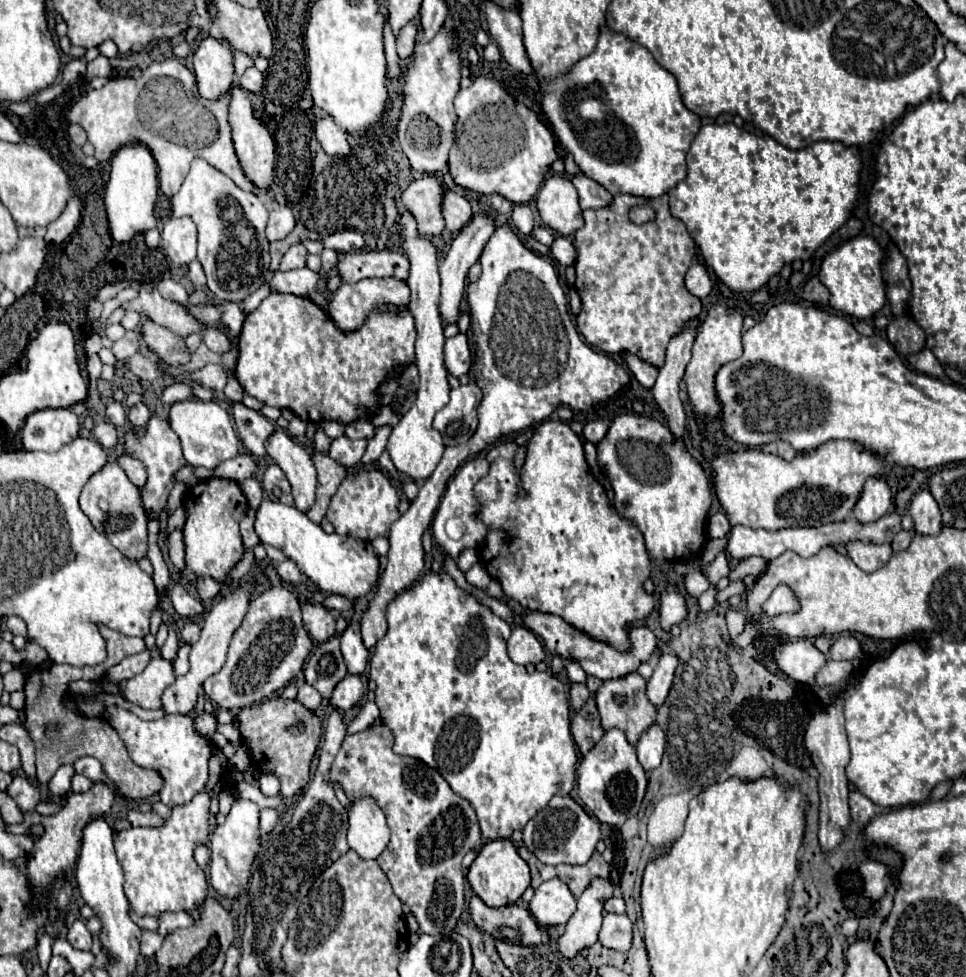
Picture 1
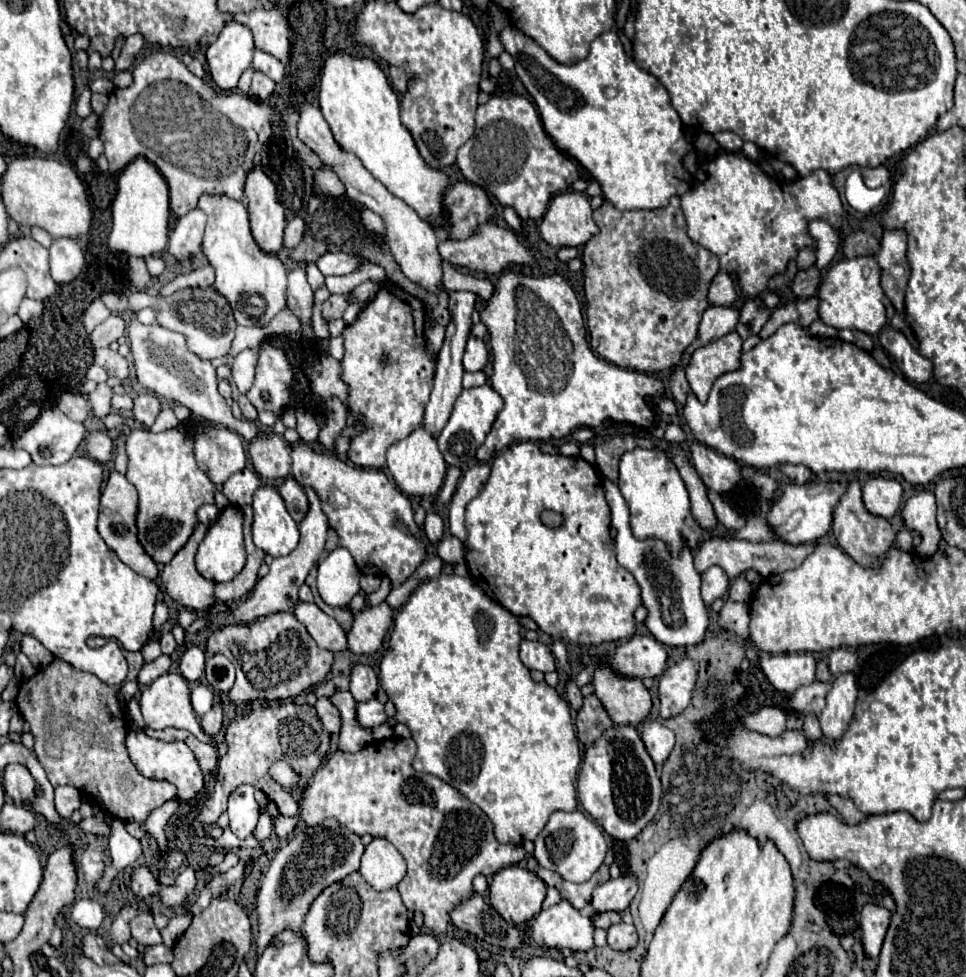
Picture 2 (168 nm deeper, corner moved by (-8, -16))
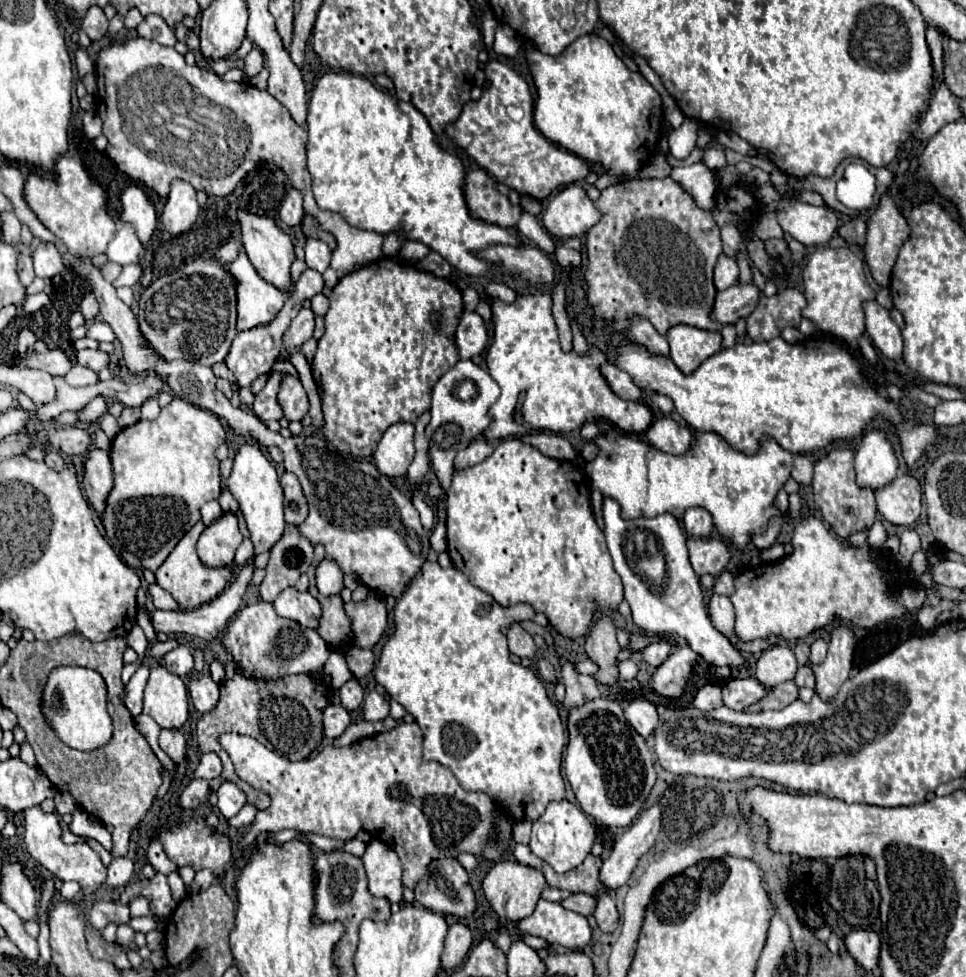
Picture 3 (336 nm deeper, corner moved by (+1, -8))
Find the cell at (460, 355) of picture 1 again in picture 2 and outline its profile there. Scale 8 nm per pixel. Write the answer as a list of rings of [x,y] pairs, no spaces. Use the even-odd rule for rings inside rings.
[[[468,338],[466,344],[466,352],[464,352],[464,370],[466,372],[480,372],[488,362],[488,352],[486,352],[486,344],[484,340],[476,340],[476,338]]]

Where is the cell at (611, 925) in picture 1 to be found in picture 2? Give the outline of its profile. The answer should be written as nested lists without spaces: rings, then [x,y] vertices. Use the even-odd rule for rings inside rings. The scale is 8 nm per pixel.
[[[622,922],[608,928],[608,946],[612,950],[626,952],[626,950],[632,950],[636,944],[638,944],[638,934],[636,934],[634,924]]]

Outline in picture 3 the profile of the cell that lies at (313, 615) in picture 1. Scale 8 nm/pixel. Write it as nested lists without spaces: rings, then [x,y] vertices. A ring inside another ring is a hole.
[[[285,588],[273,602],[281,618],[289,618],[307,628],[317,628],[321,618],[321,606],[317,598],[309,592],[299,592],[295,588]]]

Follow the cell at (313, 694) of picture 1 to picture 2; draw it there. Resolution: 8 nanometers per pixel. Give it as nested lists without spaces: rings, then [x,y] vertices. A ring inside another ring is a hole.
[[[318,698],[318,702],[314,704],[314,708],[316,708],[316,712],[318,712],[320,722],[326,726],[326,730],[328,730],[330,734],[338,734],[338,730],[340,730],[340,714],[338,714],[338,710],[330,704],[330,700],[328,700],[328,698]]]

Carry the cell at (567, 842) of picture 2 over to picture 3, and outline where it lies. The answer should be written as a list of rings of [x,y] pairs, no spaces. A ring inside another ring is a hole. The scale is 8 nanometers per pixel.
[[[559,800],[551,802],[547,810],[539,816],[539,820],[533,822],[529,848],[543,862],[551,864],[555,872],[563,874],[577,868],[585,860],[585,856],[591,852],[593,842],[595,842],[595,828],[589,822],[589,818],[583,814],[583,810],[571,804],[569,800]]]

